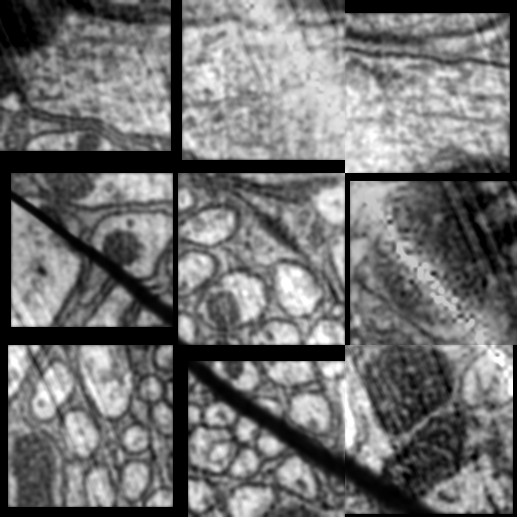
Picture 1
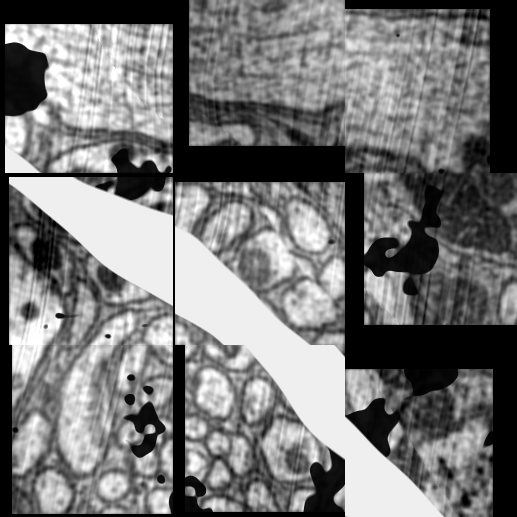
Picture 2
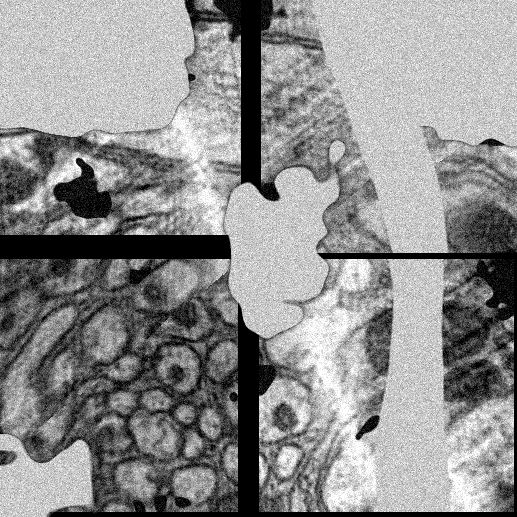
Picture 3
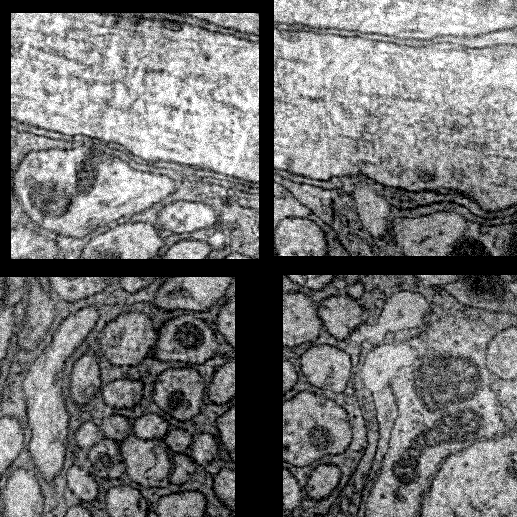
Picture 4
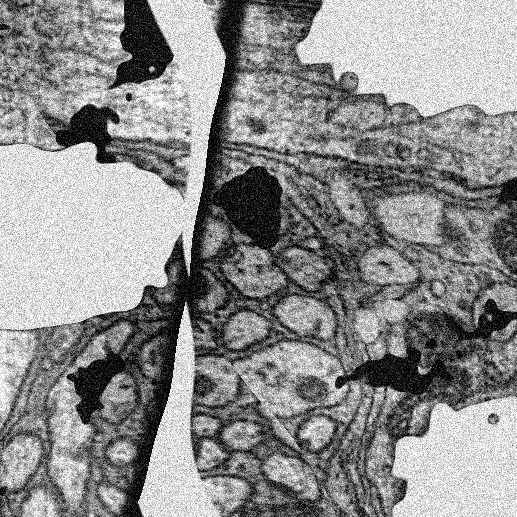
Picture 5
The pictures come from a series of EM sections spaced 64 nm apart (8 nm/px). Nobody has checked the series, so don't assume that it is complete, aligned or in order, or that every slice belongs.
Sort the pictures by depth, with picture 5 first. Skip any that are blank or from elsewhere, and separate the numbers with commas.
5, 4, 3, 2, 1

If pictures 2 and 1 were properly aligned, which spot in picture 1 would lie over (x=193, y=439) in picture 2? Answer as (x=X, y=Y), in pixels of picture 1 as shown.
(x=216, y=428)

